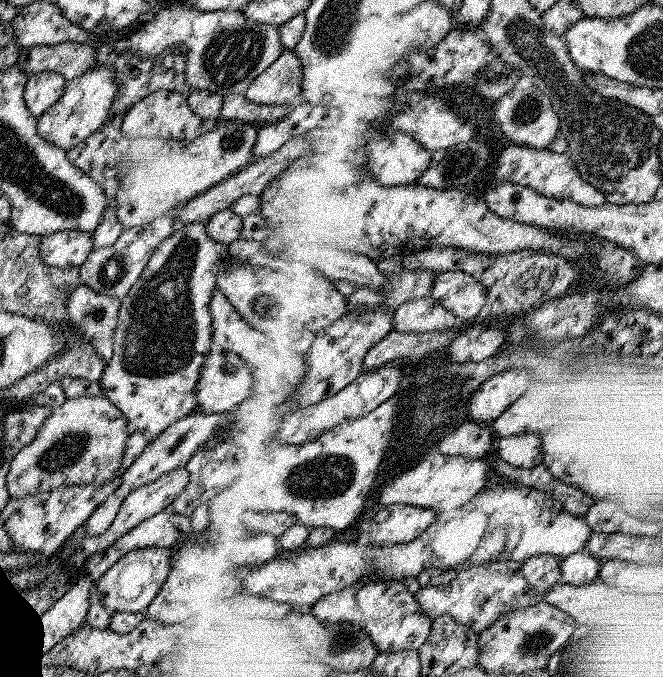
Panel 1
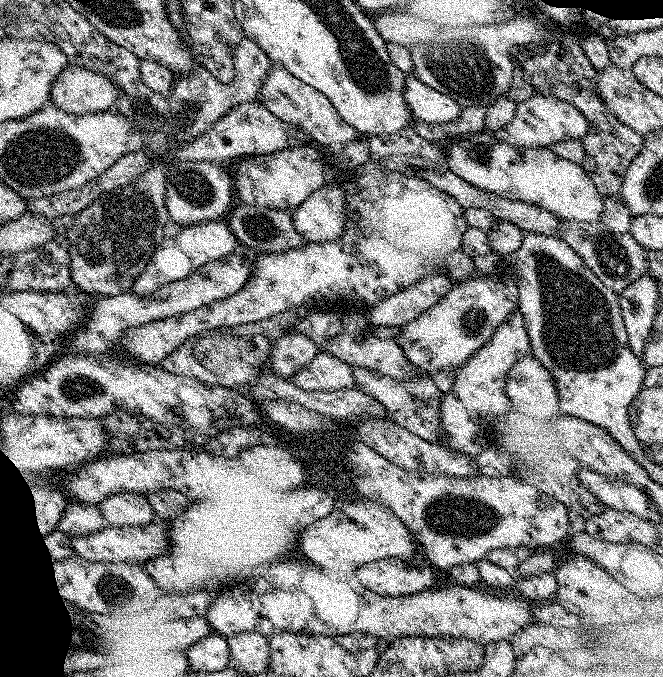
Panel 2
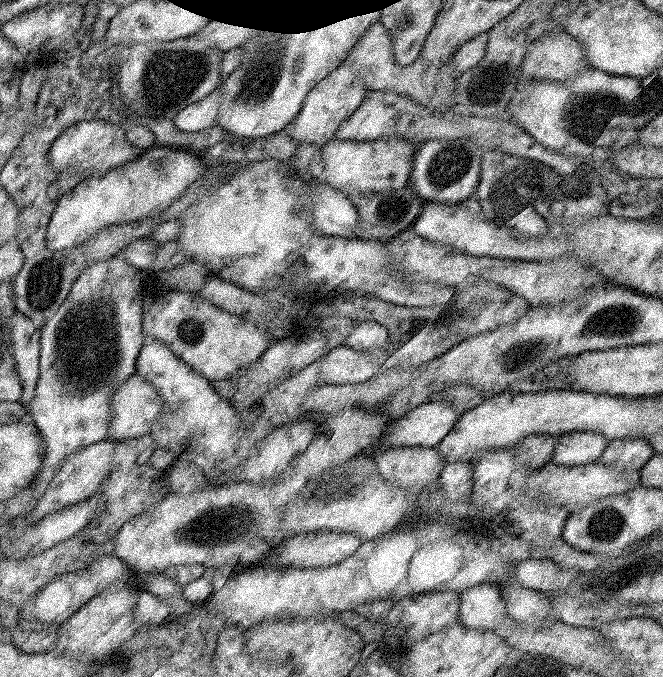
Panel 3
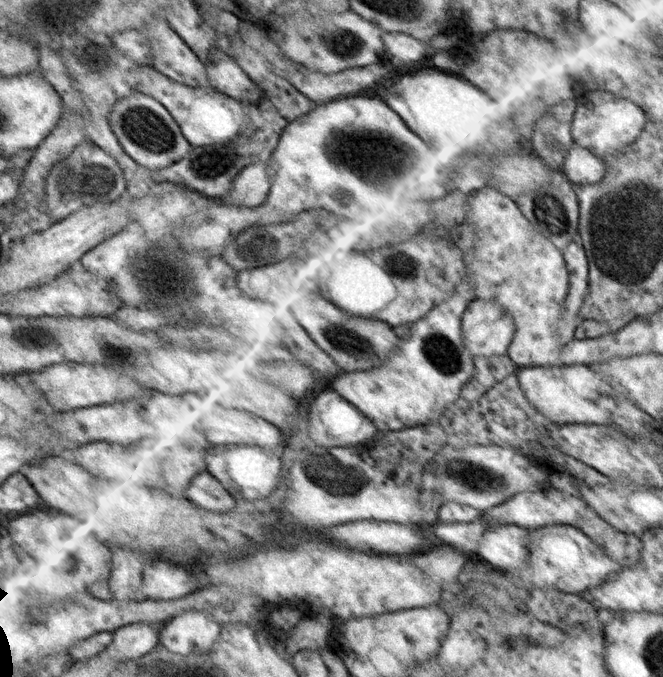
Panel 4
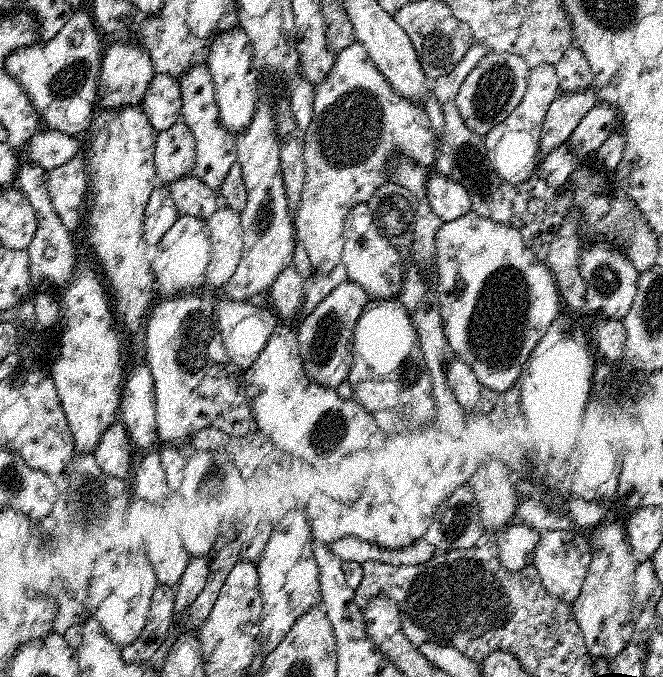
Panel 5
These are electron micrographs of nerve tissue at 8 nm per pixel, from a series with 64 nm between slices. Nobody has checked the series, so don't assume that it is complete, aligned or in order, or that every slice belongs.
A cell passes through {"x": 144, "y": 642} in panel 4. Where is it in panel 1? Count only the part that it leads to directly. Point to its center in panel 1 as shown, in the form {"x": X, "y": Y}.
{"x": 582, "y": 568}

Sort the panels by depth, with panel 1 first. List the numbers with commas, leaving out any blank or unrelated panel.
1, 2, 3, 4, 5

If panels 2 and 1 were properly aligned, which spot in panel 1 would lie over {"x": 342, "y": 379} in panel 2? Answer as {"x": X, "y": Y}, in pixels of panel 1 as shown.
{"x": 408, "y": 322}

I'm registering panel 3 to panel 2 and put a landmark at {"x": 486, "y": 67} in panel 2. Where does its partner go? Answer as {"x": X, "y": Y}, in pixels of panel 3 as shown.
{"x": 145, "y": 83}

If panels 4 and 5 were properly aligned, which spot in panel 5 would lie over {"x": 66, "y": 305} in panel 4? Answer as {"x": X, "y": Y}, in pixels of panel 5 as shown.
{"x": 308, "y": 36}

